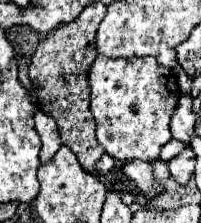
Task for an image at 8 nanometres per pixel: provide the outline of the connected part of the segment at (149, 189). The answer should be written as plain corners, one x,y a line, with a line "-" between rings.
131,161
125,163
121,167
121,171
129,177
137,181
137,187
147,195
147,199
153,199
161,193
161,189
157,189
157,185
153,185
153,167
145,161

